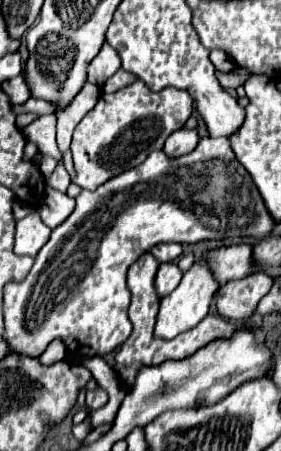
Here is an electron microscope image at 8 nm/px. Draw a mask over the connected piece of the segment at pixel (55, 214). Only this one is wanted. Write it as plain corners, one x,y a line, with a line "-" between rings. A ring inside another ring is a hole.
46,189
38,205
38,213
44,225
48,225
50,229
56,229
72,213
72,209
74,209
74,199
56,189

